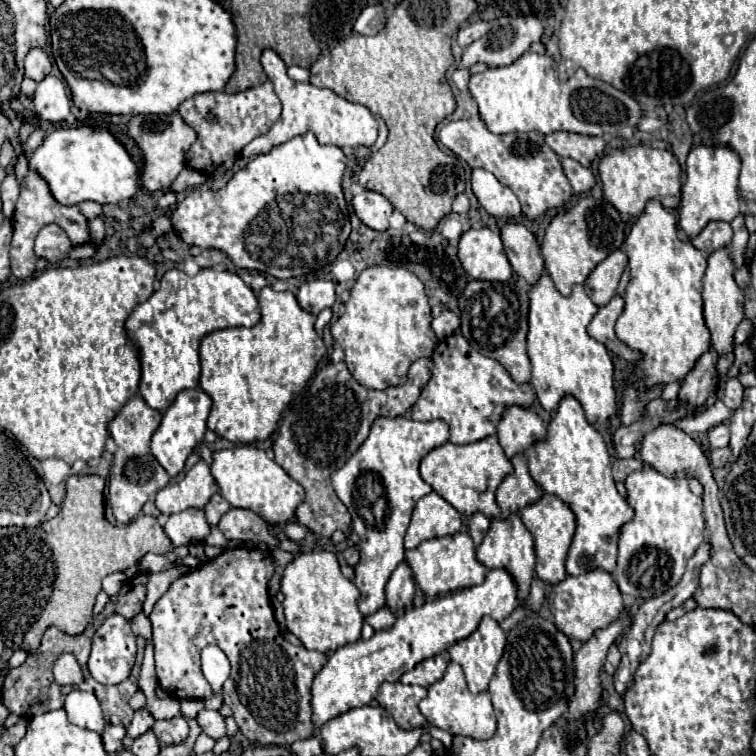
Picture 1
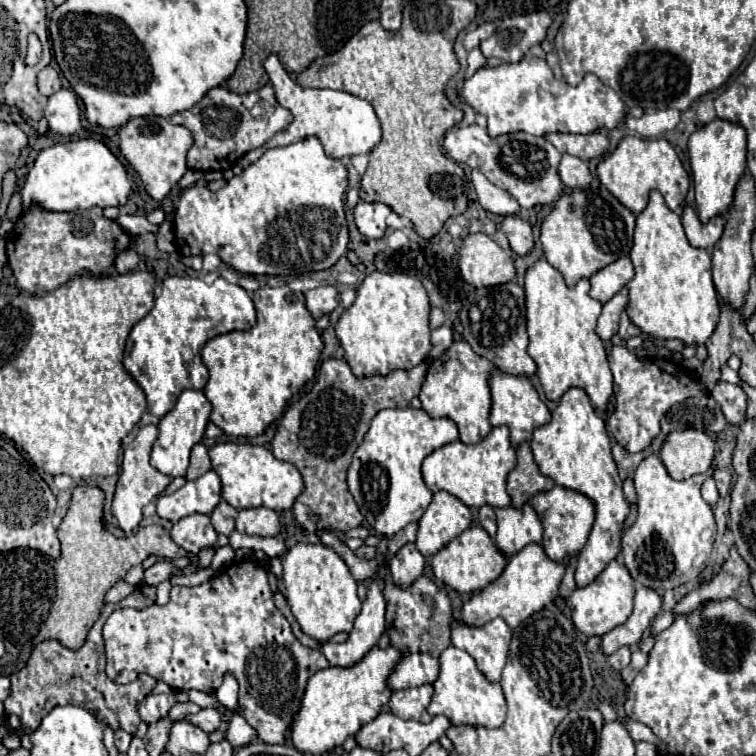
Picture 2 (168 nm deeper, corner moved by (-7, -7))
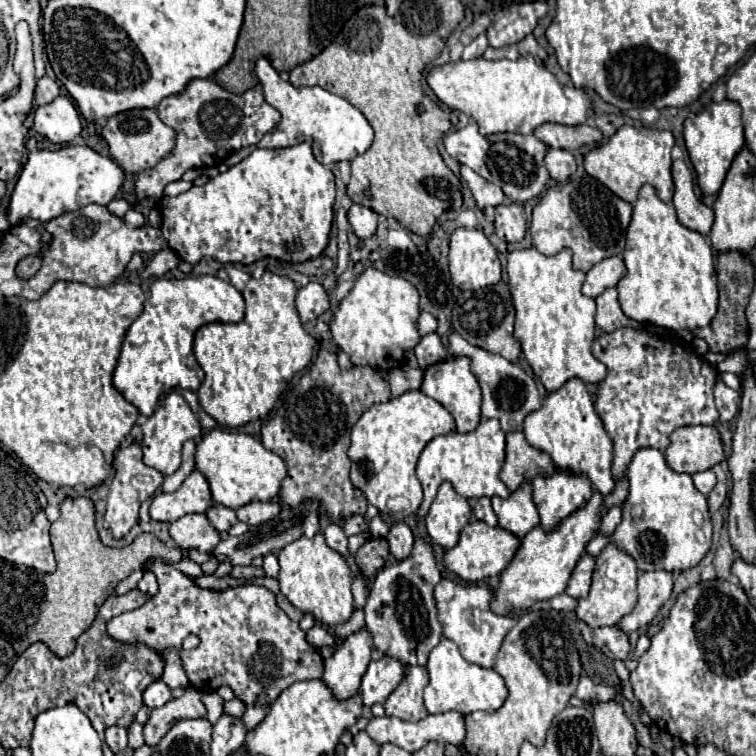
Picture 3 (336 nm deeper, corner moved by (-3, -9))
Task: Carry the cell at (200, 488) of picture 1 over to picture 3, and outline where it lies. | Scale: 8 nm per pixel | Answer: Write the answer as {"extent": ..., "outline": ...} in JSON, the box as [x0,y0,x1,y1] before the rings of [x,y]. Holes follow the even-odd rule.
{"extent":[149,470,213,522],"outline":[[[193,470],[179,490],[171,494],[163,492],[153,498],[149,516],[157,522],[175,522],[185,514],[207,512],[211,504],[213,498],[211,498],[211,488],[207,478],[199,470]]]}

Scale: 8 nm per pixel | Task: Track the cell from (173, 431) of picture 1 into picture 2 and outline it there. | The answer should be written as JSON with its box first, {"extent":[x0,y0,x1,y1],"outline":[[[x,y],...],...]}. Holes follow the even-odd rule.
{"extent":[151,390,211,478],"outline":[[[183,390],[179,394],[173,410],[167,412],[157,424],[159,436],[157,436],[157,440],[153,444],[153,450],[151,450],[151,464],[159,472],[163,472],[171,478],[185,476],[185,470],[189,466],[191,448],[197,442],[201,442],[201,438],[205,434],[205,426],[209,422],[209,414],[211,414],[211,404],[209,404],[209,400],[205,398],[205,394],[201,390]]]}

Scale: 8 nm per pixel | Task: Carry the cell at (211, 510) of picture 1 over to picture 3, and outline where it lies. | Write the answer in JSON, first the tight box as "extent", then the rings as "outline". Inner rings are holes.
{"extent":[205,504,237,532],"outline":[[[213,504],[205,514],[207,514],[211,526],[213,526],[217,532],[229,530],[233,524],[237,524],[235,510],[231,510],[231,508],[227,508],[227,506],[221,506],[221,504]]]}

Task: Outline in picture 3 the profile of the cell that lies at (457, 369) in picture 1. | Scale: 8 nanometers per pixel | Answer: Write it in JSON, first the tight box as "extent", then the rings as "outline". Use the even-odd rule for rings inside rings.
{"extent":[421,356,481,434],"outline":[[[451,356],[433,366],[427,366],[425,378],[421,384],[421,392],[425,396],[437,400],[441,406],[445,406],[449,410],[449,414],[455,418],[459,434],[473,432],[479,426],[479,422],[481,422],[481,388],[477,384],[477,378],[471,372],[471,360],[467,356]]]}

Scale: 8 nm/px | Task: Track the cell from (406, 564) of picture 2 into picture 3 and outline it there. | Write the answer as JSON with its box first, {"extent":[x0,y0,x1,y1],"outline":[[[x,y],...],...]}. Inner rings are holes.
{"extent":[387,524,415,560],"outline":[[[393,524],[387,536],[387,542],[389,542],[391,556],[395,556],[395,560],[405,560],[411,556],[415,538],[407,524]]]}

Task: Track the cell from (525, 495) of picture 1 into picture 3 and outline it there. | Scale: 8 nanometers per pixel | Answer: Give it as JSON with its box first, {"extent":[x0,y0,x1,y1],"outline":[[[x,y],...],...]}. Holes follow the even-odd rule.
{"extent":[499,432,553,492],"outline":[[[523,432],[507,434],[507,458],[499,476],[509,492],[515,492],[523,482],[531,482],[535,476],[551,476],[553,472],[551,456],[531,448]]]}

